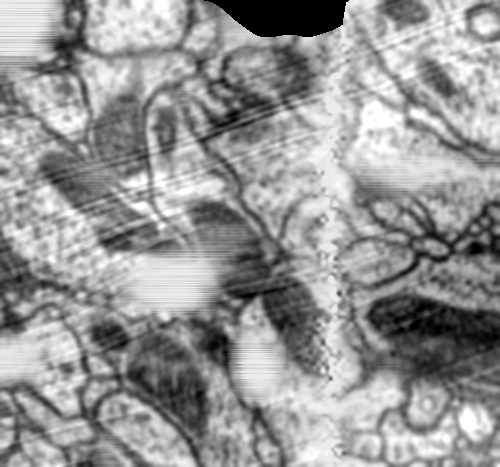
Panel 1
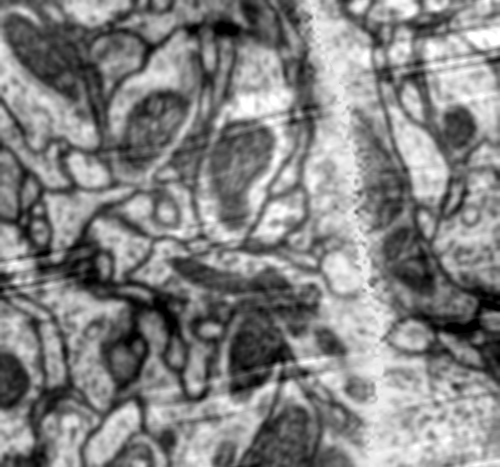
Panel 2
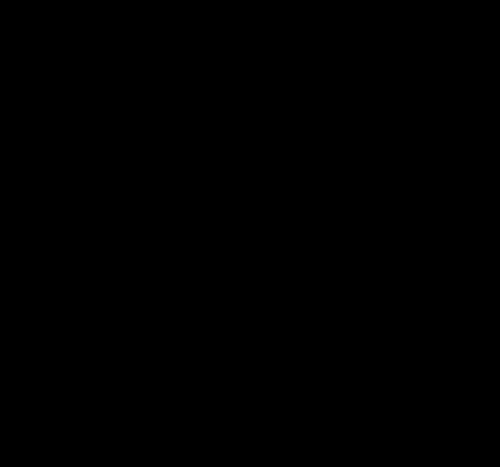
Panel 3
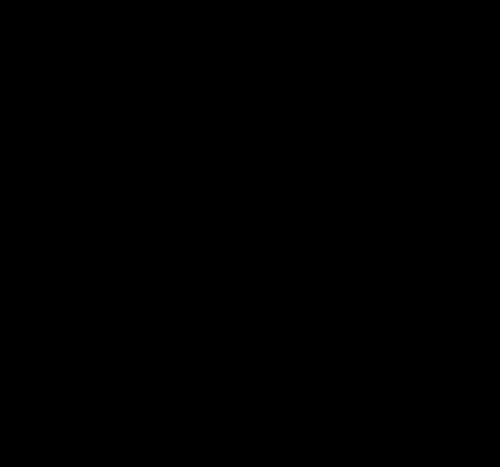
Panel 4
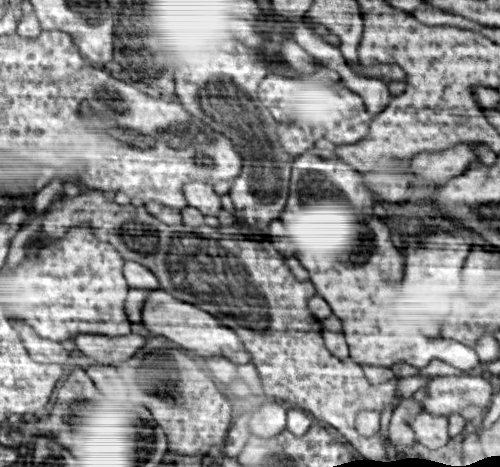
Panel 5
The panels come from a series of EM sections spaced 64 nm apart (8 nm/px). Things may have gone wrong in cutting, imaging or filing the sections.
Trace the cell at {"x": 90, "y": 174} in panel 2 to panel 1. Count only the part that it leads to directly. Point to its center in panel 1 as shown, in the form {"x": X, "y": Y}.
{"x": 371, "y": 262}

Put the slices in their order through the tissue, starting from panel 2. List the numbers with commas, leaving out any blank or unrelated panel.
2, 5, 1

